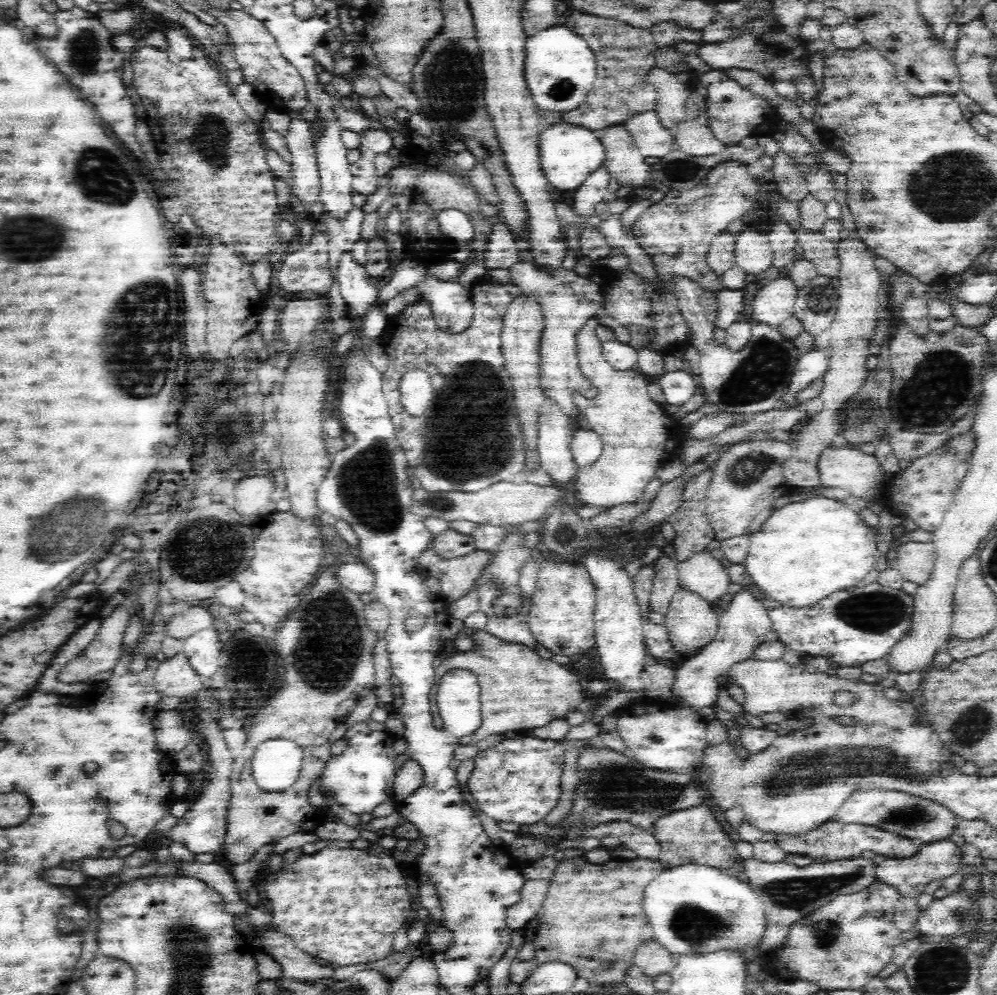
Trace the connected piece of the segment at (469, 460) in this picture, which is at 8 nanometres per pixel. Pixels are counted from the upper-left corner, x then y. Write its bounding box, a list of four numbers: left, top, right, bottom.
[382,282,526,492]

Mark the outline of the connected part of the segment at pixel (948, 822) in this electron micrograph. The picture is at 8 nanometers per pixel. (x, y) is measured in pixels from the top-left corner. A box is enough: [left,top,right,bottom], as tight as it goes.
[832,788,958,846]

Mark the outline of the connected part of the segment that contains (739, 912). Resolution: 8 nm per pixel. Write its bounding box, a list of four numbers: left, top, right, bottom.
[644,864,766,962]

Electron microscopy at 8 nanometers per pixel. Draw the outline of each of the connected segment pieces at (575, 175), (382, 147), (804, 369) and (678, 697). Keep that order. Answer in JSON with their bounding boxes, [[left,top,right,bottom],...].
[[538,122,606,192],[350,130,392,196],[778,348,830,410],[672,590,778,712]]

